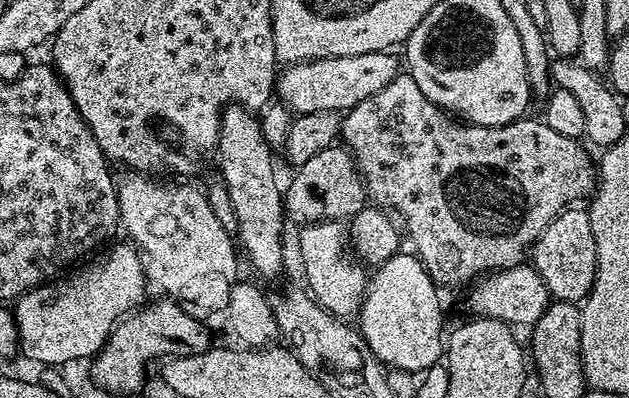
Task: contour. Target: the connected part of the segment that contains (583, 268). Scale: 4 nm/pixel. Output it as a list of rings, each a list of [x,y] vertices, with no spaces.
[[[566,208],[558,213],[551,225],[533,243],[531,265],[539,272],[539,276],[543,276],[550,295],[556,301],[584,303],[593,291],[597,275],[597,249],[588,209]]]

